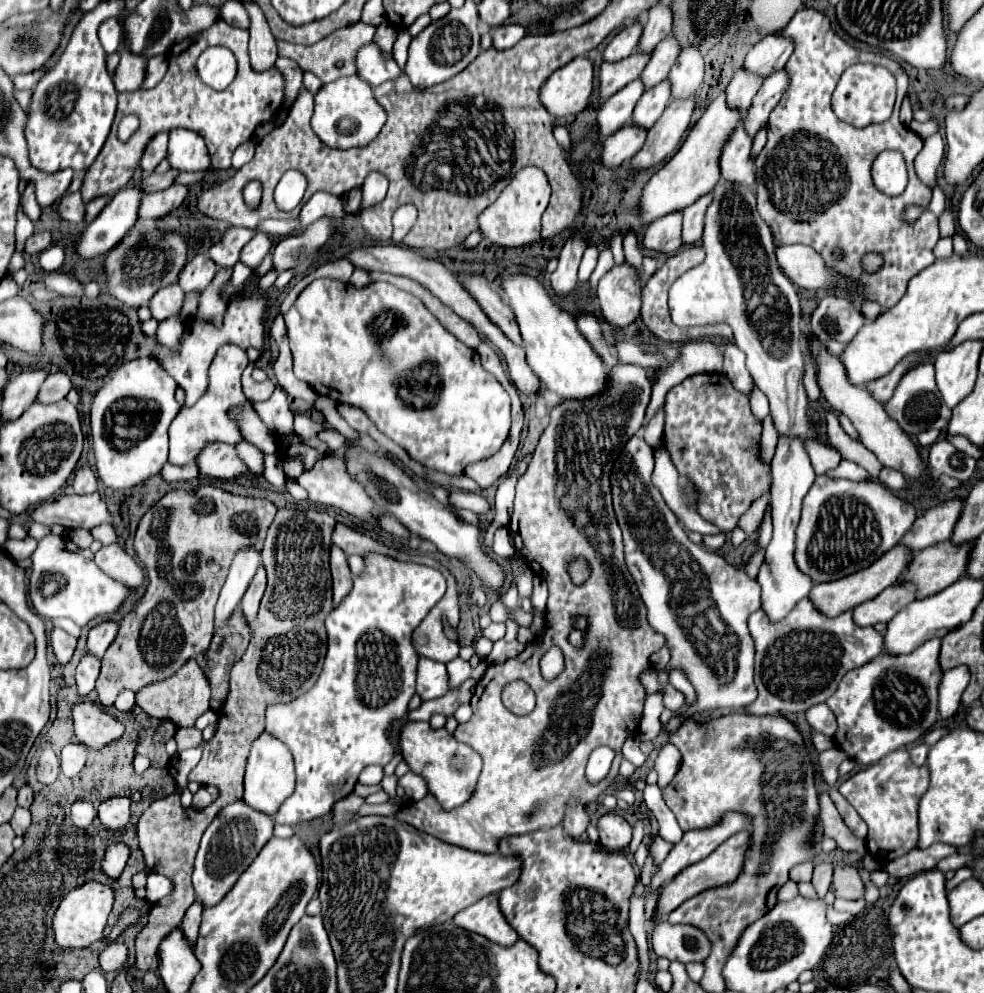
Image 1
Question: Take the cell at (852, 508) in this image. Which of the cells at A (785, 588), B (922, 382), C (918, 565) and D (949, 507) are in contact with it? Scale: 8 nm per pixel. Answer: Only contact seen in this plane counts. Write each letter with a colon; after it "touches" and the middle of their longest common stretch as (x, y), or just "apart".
A: touches (794, 537)
B: apart
C: apart
D: touches (909, 528)

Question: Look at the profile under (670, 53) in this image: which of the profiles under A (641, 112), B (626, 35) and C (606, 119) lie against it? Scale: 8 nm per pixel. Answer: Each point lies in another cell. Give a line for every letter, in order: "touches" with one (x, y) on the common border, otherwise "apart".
A: touches (656, 85)
B: apart
C: touches (642, 83)

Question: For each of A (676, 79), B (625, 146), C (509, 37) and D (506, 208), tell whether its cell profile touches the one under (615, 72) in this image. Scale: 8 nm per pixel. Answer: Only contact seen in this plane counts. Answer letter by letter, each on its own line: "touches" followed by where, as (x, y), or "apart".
A: apart
B: apart
C: apart
D: apart

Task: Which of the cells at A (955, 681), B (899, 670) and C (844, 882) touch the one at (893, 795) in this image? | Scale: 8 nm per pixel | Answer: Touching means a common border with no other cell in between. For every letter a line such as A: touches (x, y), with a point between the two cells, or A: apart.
A: apart
B: touches (885, 755)
C: apart

